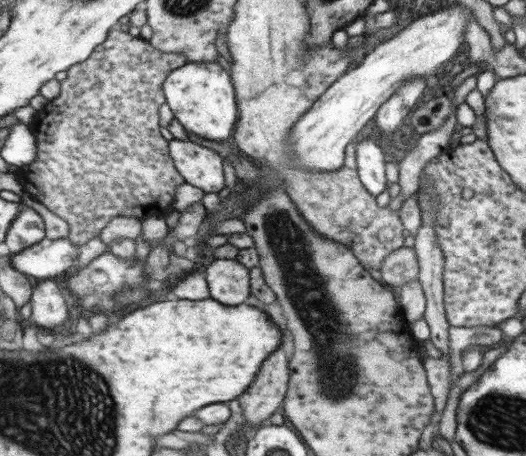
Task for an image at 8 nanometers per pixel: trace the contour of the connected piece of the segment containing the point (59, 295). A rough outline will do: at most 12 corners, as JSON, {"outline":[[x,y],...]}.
{"outline":[[52,279],[31,289],[30,320],[39,330],[67,318],[65,294]]}

